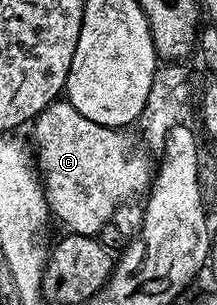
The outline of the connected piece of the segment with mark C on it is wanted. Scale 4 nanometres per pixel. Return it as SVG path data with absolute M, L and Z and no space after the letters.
M57 101L36 116L31 124L32 139L36 142L34 163L42 176L44 197L53 216L56 215L68 226L67 230L74 235L99 236L106 224L113 222L113 215L121 203L131 200L135 191L147 192L152 186L154 161L141 140L136 140L128 129L103 127L78 113L74 105L66 101Z

